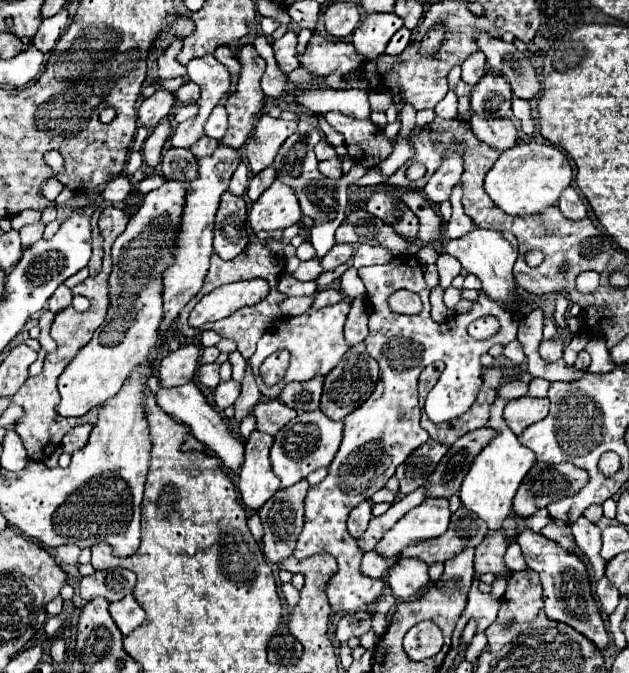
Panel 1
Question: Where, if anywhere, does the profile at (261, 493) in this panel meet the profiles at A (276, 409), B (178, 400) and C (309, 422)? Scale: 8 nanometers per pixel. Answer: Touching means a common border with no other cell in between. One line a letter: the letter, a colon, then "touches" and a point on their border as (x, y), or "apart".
A: touches (264, 432)
B: touches (243, 455)
C: touches (277, 478)

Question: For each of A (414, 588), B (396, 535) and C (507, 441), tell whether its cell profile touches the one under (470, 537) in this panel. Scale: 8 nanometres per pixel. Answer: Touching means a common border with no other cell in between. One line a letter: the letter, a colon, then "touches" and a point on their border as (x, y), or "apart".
A: touches (414, 558)
B: touches (414, 544)
C: touches (477, 516)

